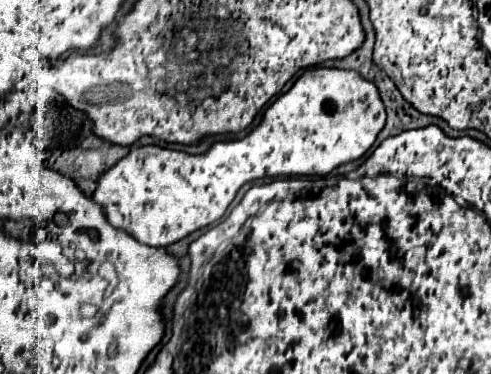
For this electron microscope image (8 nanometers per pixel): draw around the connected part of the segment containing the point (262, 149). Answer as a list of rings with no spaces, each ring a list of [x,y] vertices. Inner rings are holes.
[[[316,69],[316,71],[306,71],[306,73],[292,85],[292,89],[290,89],[288,93],[280,95],[280,97],[268,107],[268,111],[264,113],[262,123],[260,123],[254,131],[250,131],[244,139],[214,143],[214,145],[210,147],[210,151],[204,153],[204,155],[186,155],[186,153],[182,153],[182,151],[170,151],[170,149],[162,149],[162,147],[156,147],[156,145],[140,147],[140,149],[134,147],[132,155],[136,155],[136,161],[130,161],[130,155],[128,155],[128,159],[118,161],[108,173],[104,173],[104,175],[100,177],[100,181],[98,181],[98,189],[94,191],[92,199],[104,207],[106,217],[108,217],[108,221],[110,221],[114,227],[118,227],[118,229],[130,233],[136,241],[140,241],[140,243],[144,243],[144,245],[150,245],[150,247],[168,247],[168,245],[172,245],[172,243],[176,243],[176,241],[188,237],[190,233],[194,233],[194,231],[198,231],[198,229],[202,229],[202,227],[206,227],[206,225],[218,221],[218,219],[226,213],[228,205],[232,203],[232,199],[236,197],[238,189],[240,189],[244,183],[250,183],[250,181],[256,181],[256,179],[264,179],[264,177],[328,175],[328,173],[330,173],[332,169],[336,169],[338,165],[348,163],[348,161],[354,161],[354,159],[360,159],[360,157],[374,145],[374,141],[376,141],[378,133],[382,131],[384,123],[386,123],[386,111],[384,111],[384,105],[382,105],[382,99],[380,99],[380,93],[378,93],[376,85],[368,83],[368,81],[362,79],[358,73],[352,73],[352,71],[342,71],[342,69]]]

